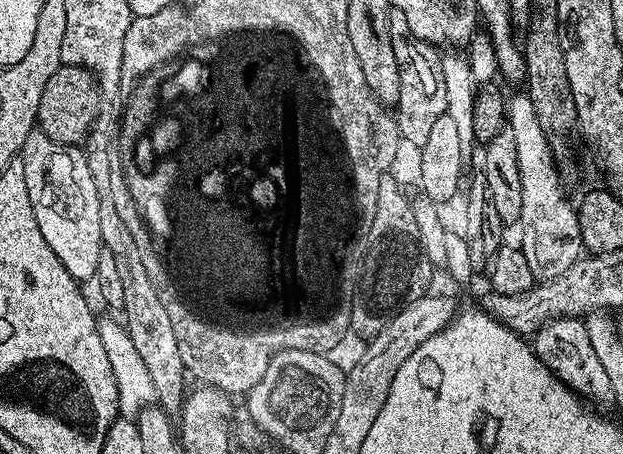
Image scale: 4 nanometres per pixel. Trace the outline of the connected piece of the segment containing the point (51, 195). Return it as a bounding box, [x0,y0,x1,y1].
[18,128,105,284]

